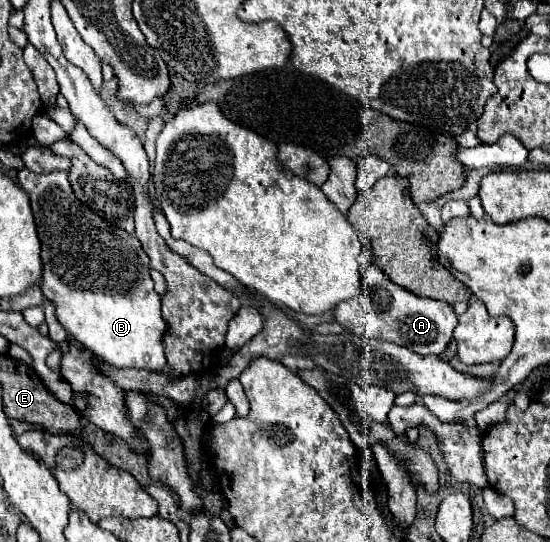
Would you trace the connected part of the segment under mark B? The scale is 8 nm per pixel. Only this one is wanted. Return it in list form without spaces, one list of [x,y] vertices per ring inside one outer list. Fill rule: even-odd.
[[[24,167],[18,171],[18,185],[30,193],[30,205],[38,225],[44,257],[42,291],[46,299],[54,301],[56,317],[68,335],[114,367],[162,371],[168,365],[164,355],[164,337],[170,327],[162,317],[160,295],[154,291],[154,283],[150,279],[150,259],[140,241],[124,229],[108,225],[82,205],[72,195],[68,175],[62,171],[38,175]]]

